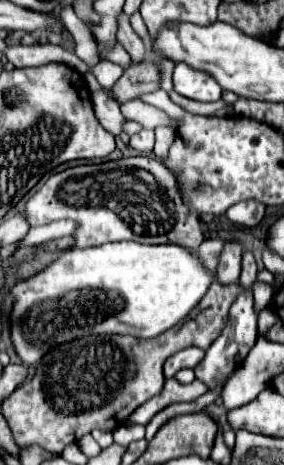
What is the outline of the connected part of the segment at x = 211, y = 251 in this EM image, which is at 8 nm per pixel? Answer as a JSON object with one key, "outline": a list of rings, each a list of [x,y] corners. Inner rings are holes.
{"outline":[[[205,239],[197,253],[199,253],[201,261],[205,261],[205,265],[209,265],[209,269],[215,269],[215,261],[219,259],[223,247],[225,247],[223,239]]]}

